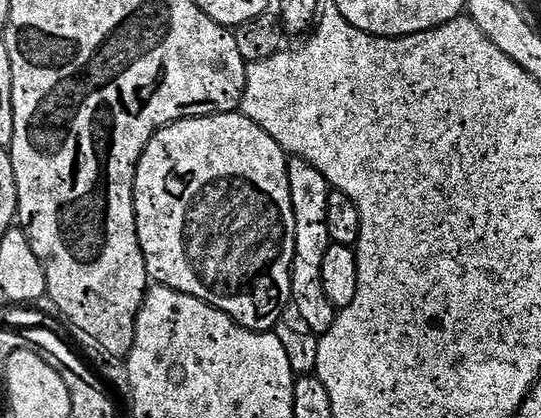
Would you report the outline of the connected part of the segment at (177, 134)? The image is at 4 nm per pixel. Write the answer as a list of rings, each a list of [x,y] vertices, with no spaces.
[[[243,112],[216,114],[202,118],[188,118],[182,122],[173,122],[154,134],[147,144],[135,172],[133,185],[133,203],[135,220],[141,251],[145,257],[145,267],[150,279],[156,285],[175,288],[187,296],[195,296],[231,316],[243,328],[269,332],[282,321],[281,314],[290,305],[293,296],[293,261],[295,260],[295,212],[291,208],[291,184],[289,183],[289,158],[285,149],[275,141],[259,124],[255,124]]]

